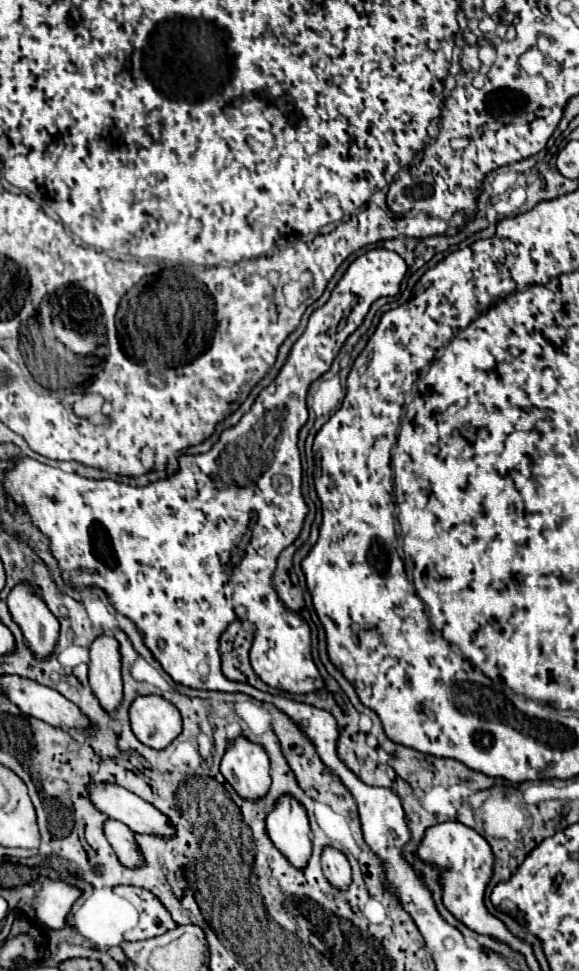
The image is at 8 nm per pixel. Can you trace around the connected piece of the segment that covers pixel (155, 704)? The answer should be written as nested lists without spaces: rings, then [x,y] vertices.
[[[156,695],[138,697],[132,703],[130,723],[134,735],[152,749],[168,747],[182,731],[178,709]]]

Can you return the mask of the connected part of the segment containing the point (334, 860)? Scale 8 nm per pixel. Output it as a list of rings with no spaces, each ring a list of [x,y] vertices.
[[[326,847],[322,853],[322,869],[324,869],[324,877],[328,879],[328,883],[340,891],[346,891],[352,883],[352,875],[350,875],[350,863],[346,859],[344,853],[340,853],[338,849]]]

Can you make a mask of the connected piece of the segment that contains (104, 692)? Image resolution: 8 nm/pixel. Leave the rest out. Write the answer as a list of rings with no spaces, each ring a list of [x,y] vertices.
[[[98,637],[90,647],[90,687],[106,713],[114,713],[122,703],[120,651],[114,637]]]

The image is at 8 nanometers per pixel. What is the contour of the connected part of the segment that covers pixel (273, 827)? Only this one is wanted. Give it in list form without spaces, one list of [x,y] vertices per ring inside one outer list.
[[[292,797],[278,799],[266,819],[266,829],[276,849],[298,869],[306,867],[312,855],[310,825],[306,809]]]

